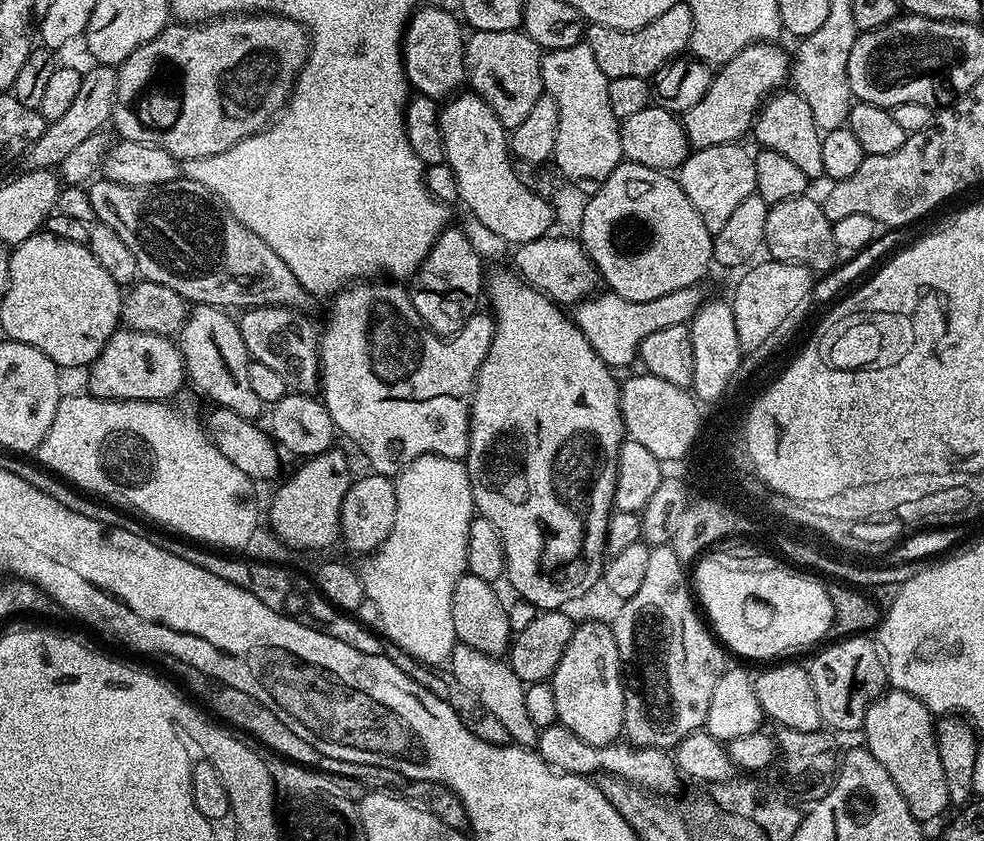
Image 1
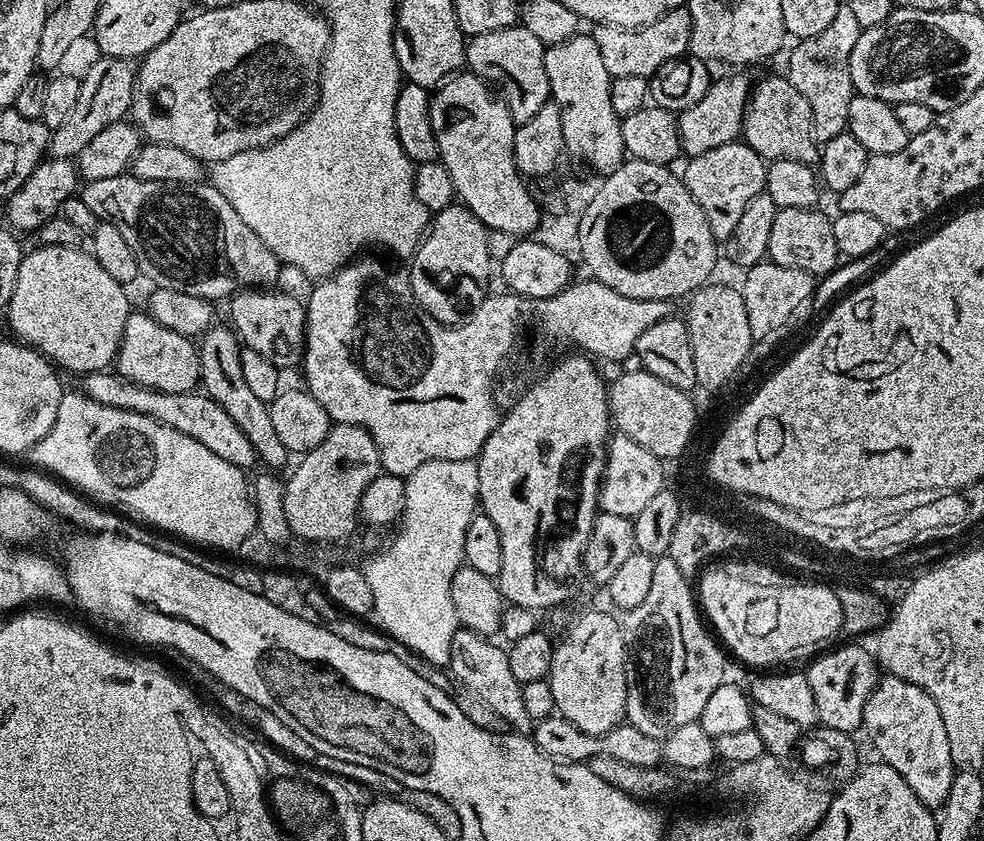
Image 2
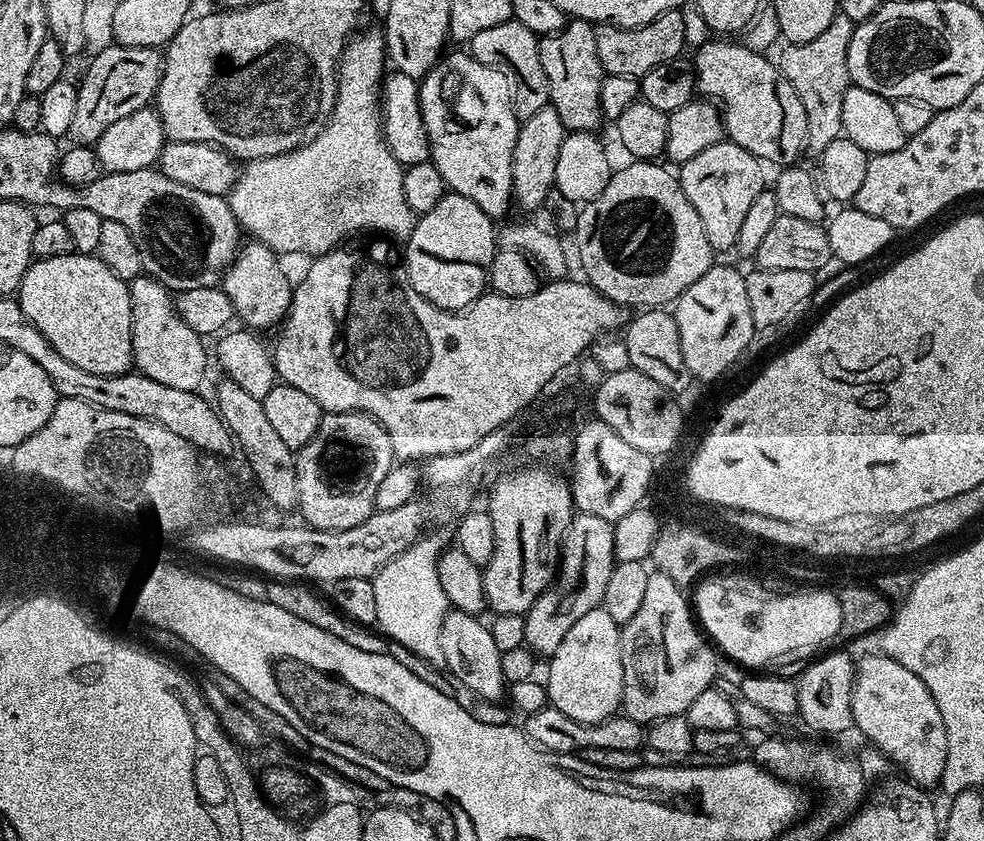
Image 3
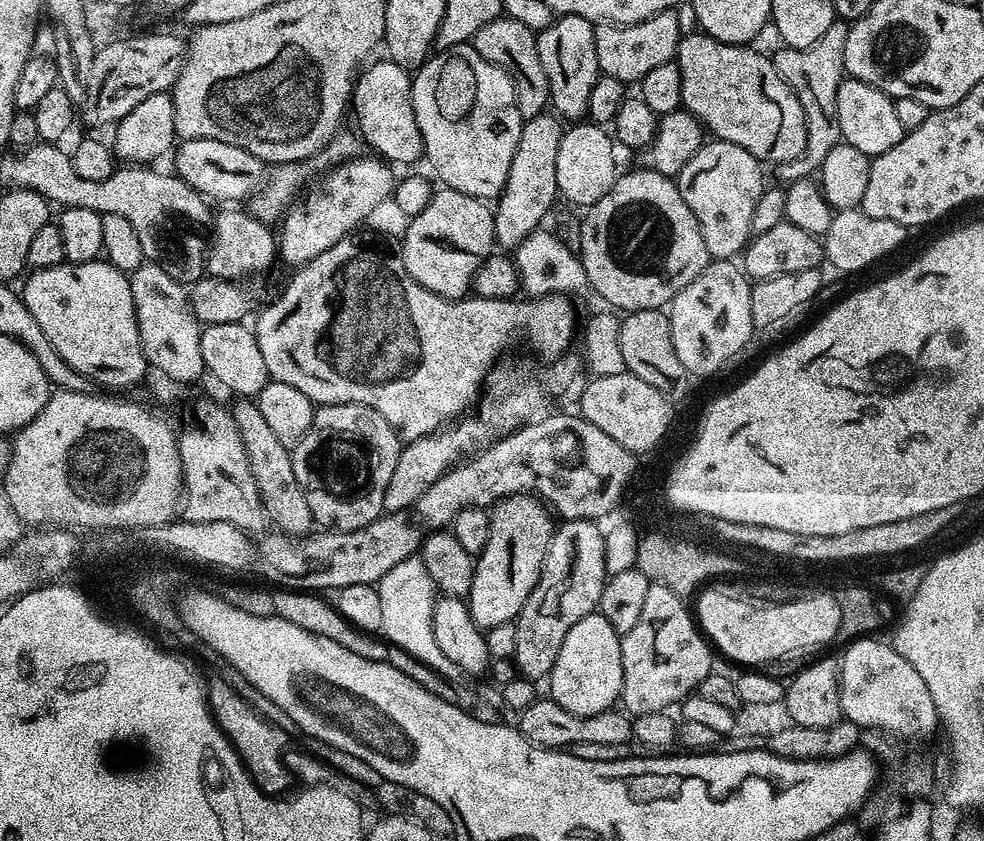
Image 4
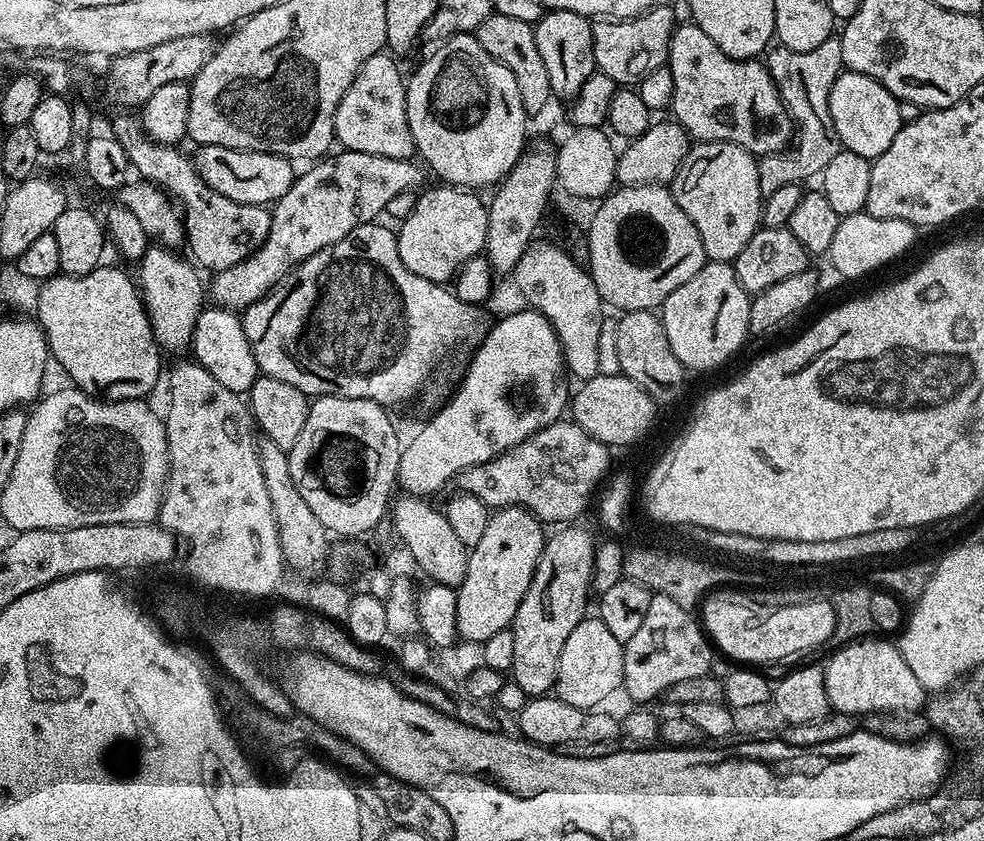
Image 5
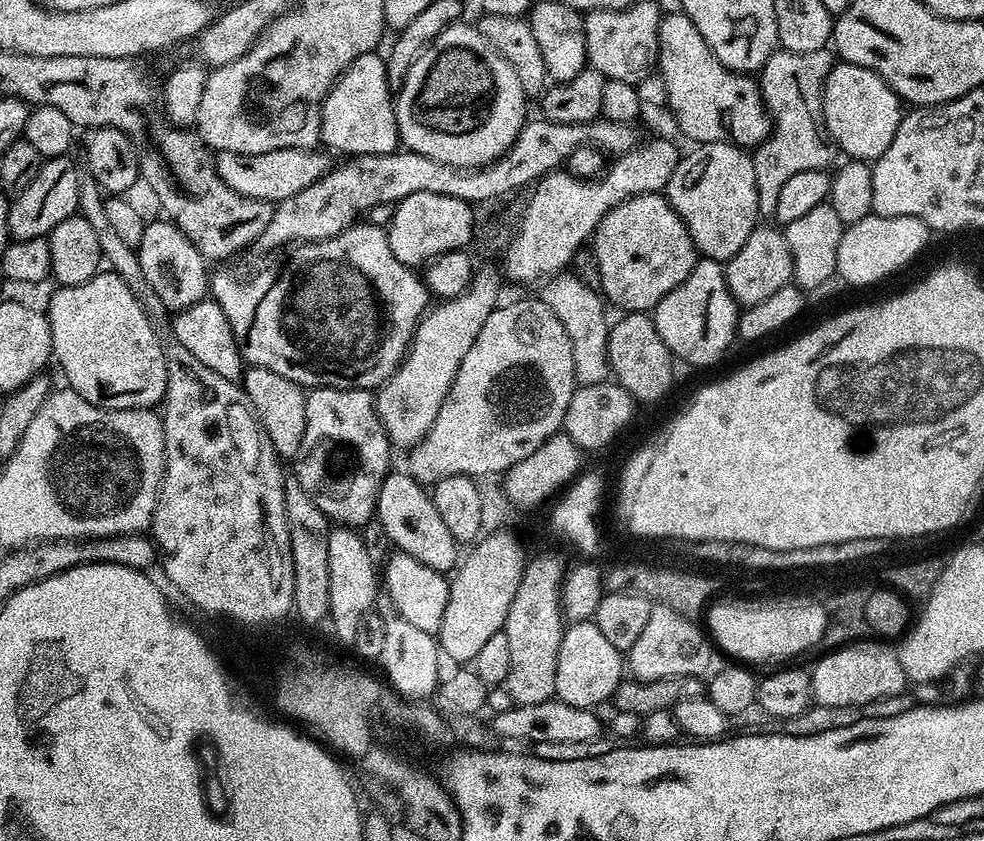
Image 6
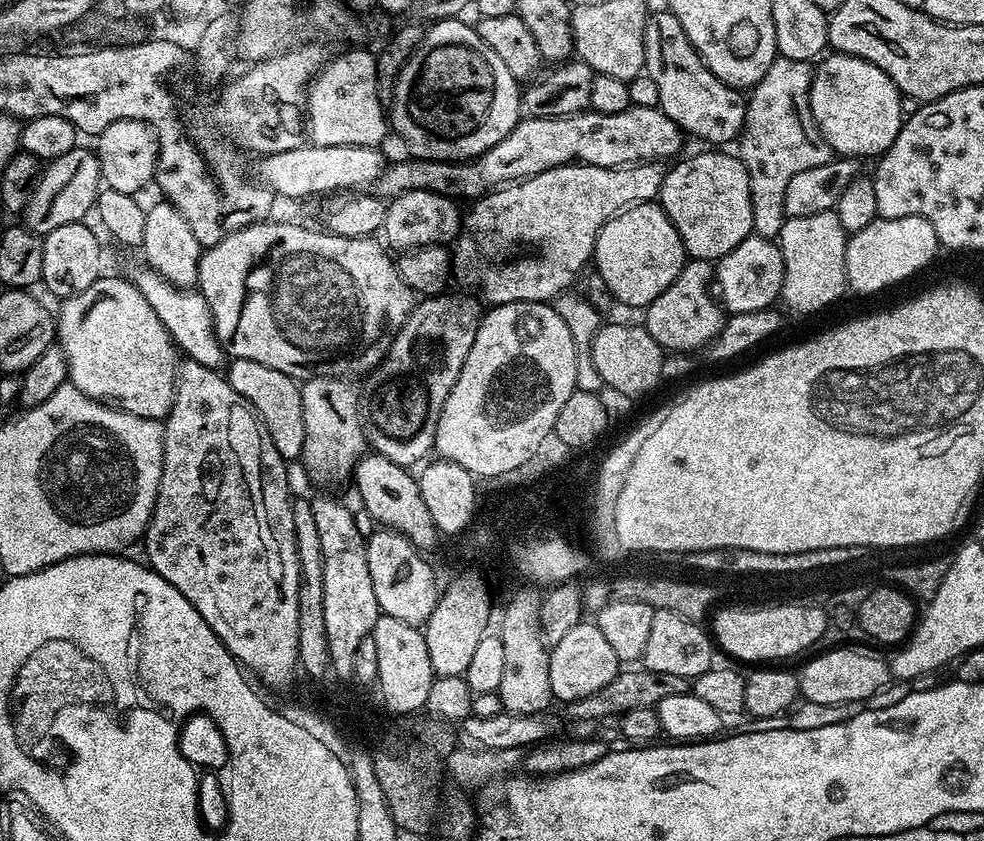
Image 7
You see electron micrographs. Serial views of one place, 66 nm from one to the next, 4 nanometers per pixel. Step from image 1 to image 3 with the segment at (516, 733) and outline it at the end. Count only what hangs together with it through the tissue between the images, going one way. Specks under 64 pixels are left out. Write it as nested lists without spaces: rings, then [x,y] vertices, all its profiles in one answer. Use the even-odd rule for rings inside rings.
[[[450,610],[442,624],[443,667],[451,675],[474,690],[474,693],[491,701],[503,701],[506,696],[506,681],[502,674],[502,658],[498,646],[494,646],[494,634],[483,619],[465,612]]]

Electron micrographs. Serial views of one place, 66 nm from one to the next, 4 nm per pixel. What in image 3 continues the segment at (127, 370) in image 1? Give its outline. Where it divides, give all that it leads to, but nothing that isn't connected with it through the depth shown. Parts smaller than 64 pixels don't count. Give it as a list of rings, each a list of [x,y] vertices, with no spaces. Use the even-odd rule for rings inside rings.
[[[141,274],[130,281],[132,293],[132,359],[135,371],[143,372],[146,378],[162,382],[162,386],[171,386],[174,390],[200,392],[203,389],[204,375],[208,372],[210,352],[204,349],[205,341],[182,319],[176,310],[173,293],[165,284],[160,284],[153,276]]]

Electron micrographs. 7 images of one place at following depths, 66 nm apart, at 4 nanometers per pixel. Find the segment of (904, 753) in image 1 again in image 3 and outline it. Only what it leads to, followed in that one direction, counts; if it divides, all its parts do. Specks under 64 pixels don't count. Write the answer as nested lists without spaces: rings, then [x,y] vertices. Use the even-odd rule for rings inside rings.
[[[883,654],[862,657],[856,664],[856,684],[852,687],[852,723],[855,731],[860,731],[861,734],[868,739],[867,743],[871,745],[871,747],[881,750],[895,767],[897,764],[897,766],[905,772],[901,773],[903,773],[911,783],[925,790],[932,790],[932,787],[935,789],[937,785],[939,785],[942,774],[946,770],[946,726],[942,726],[942,714],[938,714],[938,706],[934,702],[930,690],[926,690],[926,682],[922,682],[922,678],[918,678],[918,674],[913,674],[910,670],[906,670],[906,666],[894,662],[894,658]]]

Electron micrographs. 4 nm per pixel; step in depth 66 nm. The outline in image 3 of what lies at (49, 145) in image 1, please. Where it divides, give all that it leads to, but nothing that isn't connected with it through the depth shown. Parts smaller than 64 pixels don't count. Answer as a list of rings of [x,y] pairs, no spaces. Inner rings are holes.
[[[112,42],[108,48],[95,53],[88,64],[88,73],[78,80],[78,107],[74,119],[70,121],[68,136],[76,146],[92,146],[102,138],[102,130],[112,123],[126,118],[126,114],[134,114],[134,110],[142,110],[153,103],[162,71],[162,56],[154,48],[123,48],[121,44]]]

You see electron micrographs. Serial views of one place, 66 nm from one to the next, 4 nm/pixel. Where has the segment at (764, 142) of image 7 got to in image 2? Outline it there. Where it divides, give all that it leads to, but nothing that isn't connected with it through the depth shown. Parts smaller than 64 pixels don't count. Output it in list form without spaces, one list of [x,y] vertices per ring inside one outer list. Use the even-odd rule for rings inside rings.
[[[842,6],[838,14],[834,14],[834,22],[830,22],[830,26],[822,30],[822,34],[793,43],[792,53],[788,56],[786,78],[810,105],[812,134],[817,141],[838,138],[838,134],[847,129],[850,98],[854,95],[850,78],[850,54],[854,50],[854,42],[858,42],[861,31],[853,12],[847,6]]]

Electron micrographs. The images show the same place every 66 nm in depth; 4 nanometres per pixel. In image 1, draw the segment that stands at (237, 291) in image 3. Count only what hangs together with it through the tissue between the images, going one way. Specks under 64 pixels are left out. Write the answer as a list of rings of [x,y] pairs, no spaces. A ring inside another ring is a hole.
[[[250,308],[238,316],[242,342],[246,342],[249,357],[262,366],[270,366],[282,377],[282,382],[293,392],[320,392],[320,332],[308,321],[305,313],[294,308]]]

